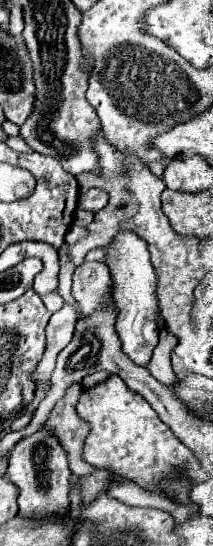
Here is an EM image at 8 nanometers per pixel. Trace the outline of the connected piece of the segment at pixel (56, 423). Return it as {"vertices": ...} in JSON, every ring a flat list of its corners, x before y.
{"vertices":[[74,384,66,390,64,398,57,401,51,411,47,424,51,431,60,438,62,446,68,452,68,462,76,476,84,476,94,468,82,460,82,444,90,432,90,424,78,416,76,404,80,398,82,386]]}

